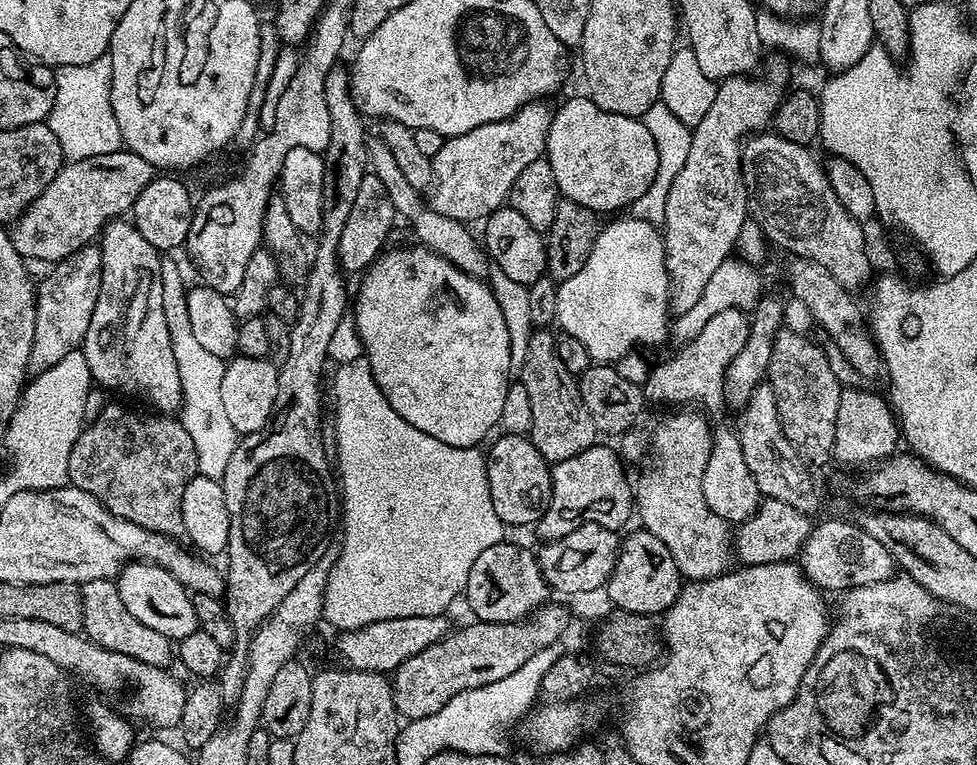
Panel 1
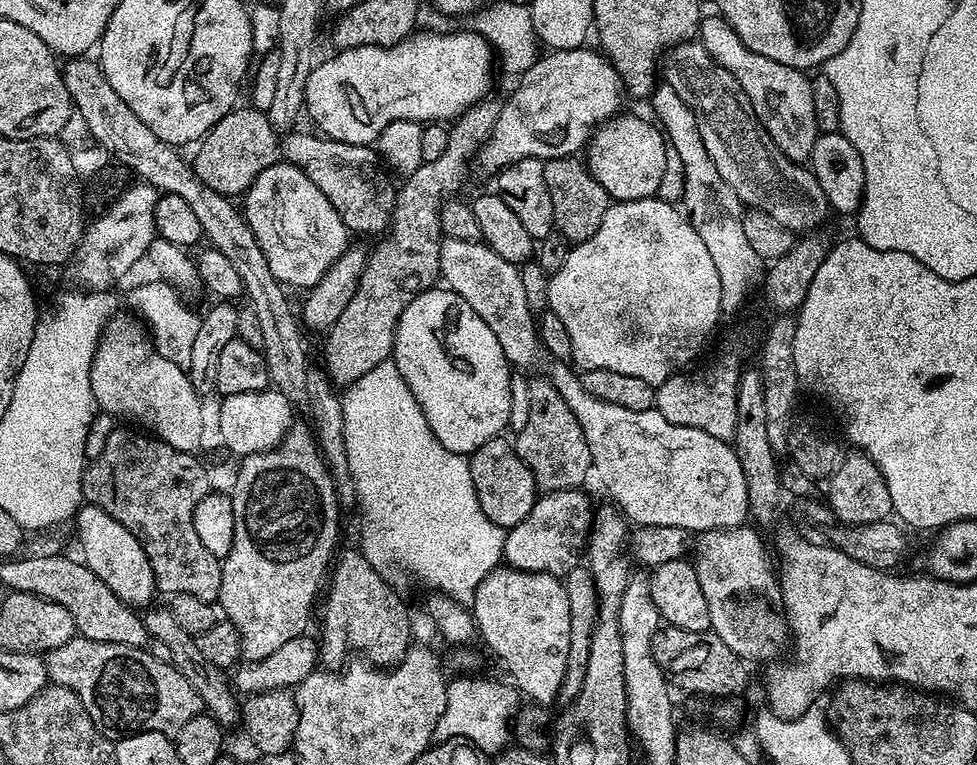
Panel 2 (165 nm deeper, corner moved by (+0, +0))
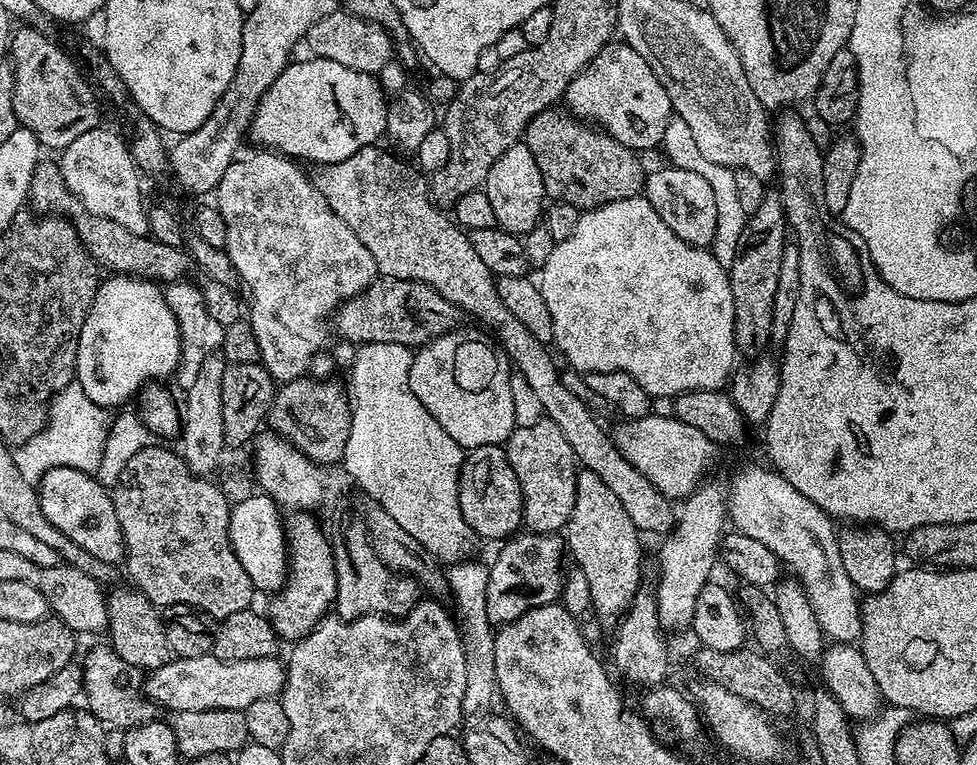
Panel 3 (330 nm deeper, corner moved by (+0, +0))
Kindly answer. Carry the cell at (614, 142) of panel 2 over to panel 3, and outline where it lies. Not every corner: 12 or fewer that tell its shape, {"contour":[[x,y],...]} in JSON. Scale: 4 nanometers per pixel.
{"contour":[[673,166],[645,177],[645,199],[676,237],[709,247],[714,193]]}

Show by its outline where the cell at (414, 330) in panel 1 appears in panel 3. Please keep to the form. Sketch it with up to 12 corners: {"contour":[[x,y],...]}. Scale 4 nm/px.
{"contour":[[487,331],[415,349],[410,390],[465,450],[517,428],[513,369]]}

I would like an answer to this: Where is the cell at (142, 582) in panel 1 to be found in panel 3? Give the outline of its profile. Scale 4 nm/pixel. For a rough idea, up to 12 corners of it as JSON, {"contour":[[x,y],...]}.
{"contour":[[56,468],[42,514],[94,558],[119,565],[122,526],[93,473]]}

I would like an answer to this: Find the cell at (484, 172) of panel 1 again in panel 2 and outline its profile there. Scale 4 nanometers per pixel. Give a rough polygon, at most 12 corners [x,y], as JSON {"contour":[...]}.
{"contour":[[592,48],[549,51],[519,77],[478,153],[495,174],[575,157],[621,111]]}

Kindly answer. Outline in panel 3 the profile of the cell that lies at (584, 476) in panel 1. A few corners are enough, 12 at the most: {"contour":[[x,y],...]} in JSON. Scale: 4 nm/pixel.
{"contour":[[524,530],[488,569],[486,614],[512,624],[559,601],[566,544]]}

